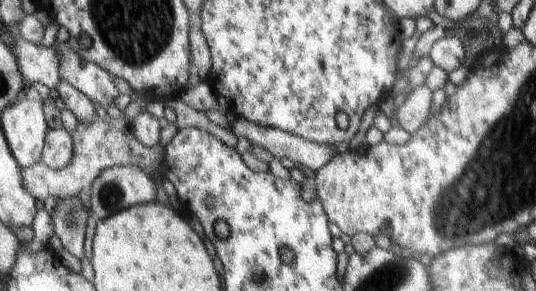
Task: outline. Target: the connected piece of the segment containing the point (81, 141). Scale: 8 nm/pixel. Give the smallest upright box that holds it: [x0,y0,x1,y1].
[21,111,165,201]

